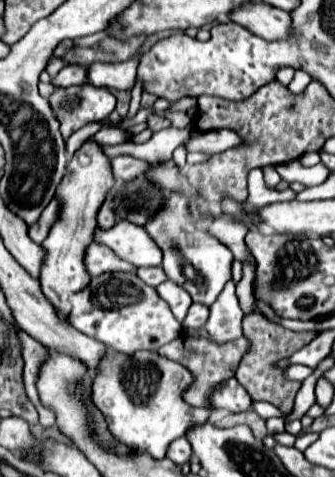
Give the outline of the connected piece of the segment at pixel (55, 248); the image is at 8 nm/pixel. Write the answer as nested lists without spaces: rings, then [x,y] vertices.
[[[87,140],[81,144],[81,148],[73,154],[71,162],[65,168],[65,174],[61,178],[61,184],[55,192],[55,198],[59,200],[59,214],[53,222],[47,238],[41,242],[45,250],[43,266],[39,272],[39,284],[43,296],[51,300],[61,320],[69,320],[69,296],[75,292],[81,292],[89,282],[91,276],[85,268],[85,250],[93,242],[95,228],[97,228],[97,212],[105,198],[109,196],[111,188],[115,184],[111,162],[103,154],[101,146],[95,140]]]

